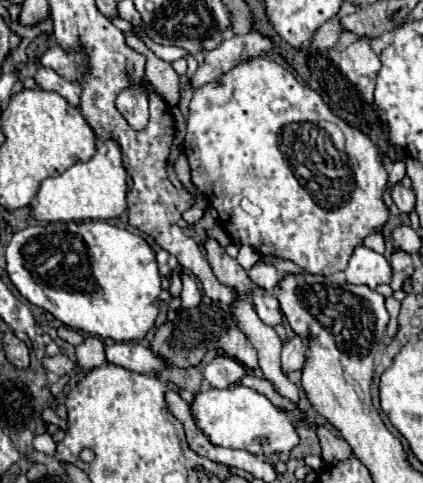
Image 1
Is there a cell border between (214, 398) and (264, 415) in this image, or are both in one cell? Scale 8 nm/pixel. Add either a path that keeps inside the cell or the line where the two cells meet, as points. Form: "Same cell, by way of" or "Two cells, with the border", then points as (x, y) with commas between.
Same cell, by way of (255, 419)

